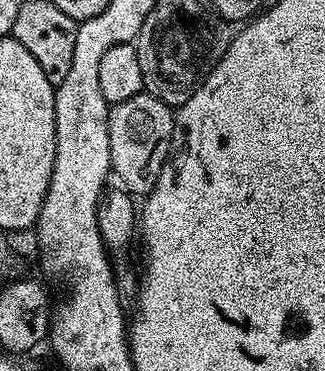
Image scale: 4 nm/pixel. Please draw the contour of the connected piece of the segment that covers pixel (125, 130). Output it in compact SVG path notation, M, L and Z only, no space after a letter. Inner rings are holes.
M139 93L131 96L129 100L114 103L110 107L108 118L108 148L111 153L111 172L115 178L119 178L120 184L132 195L147 196L157 183L159 172L162 171L172 151L173 130L176 117L172 107L159 100L153 94Z

